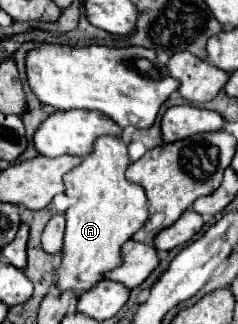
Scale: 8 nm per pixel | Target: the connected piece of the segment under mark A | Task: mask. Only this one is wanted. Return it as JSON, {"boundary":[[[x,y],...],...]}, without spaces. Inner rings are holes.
{"boundary":[[[100,137],[94,153],[82,157],[82,163],[66,175],[66,195],[70,209],[66,211],[66,235],[62,247],[62,263],[56,269],[58,293],[72,291],[76,297],[96,287],[104,275],[122,265],[122,245],[146,223],[148,201],[140,185],[126,183],[128,143],[118,137]]]}

